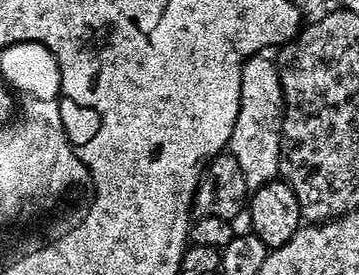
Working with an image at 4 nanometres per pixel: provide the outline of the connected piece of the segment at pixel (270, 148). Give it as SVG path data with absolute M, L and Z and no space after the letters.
M256 54L243 63L241 70L241 102L237 122L233 126L229 151L245 174L248 189L254 190L279 176L279 151L283 133L283 87L279 81L279 65L267 54Z

